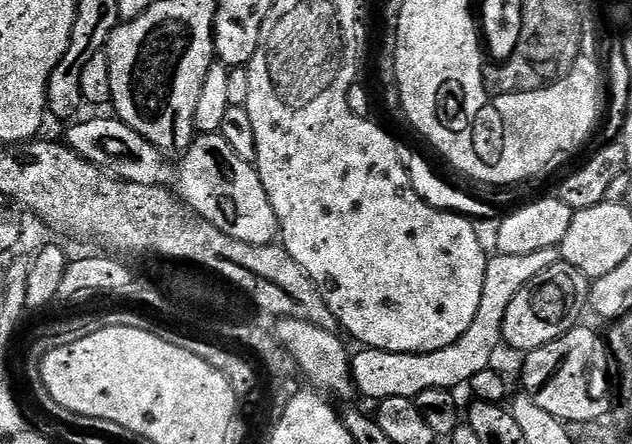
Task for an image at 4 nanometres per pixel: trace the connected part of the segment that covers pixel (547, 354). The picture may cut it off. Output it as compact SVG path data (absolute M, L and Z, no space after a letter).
M577 324L566 335L560 336L559 339L552 340L551 343L544 344L543 347L536 348L534 351L527 353L525 355L525 362L520 369L520 377L522 376L522 386L521 389L525 392L526 395L533 400L538 407L544 408L544 412L552 412L552 416L556 416L560 421L573 424L573 422L594 422L597 418L602 418L606 413L611 413L612 402L610 406L610 378L612 382L612 358L608 353L608 342L605 337L602 338L593 330L590 326L584 326L585 324Z

